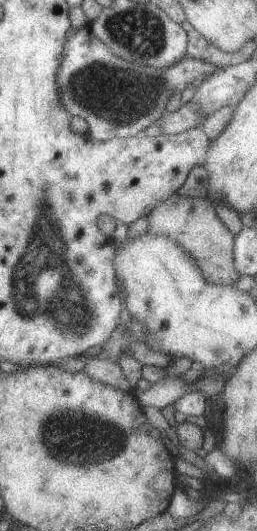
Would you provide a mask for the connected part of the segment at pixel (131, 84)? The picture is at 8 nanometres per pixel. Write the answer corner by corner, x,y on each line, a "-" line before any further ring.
89,23
80,28
71,26
67,29
62,51
63,57
60,59
54,77
61,107
71,117
77,115
77,117
84,119
87,123
89,136
101,141
133,137
143,132
146,127
156,123
162,117
169,97
180,95
188,85
197,88
216,69
213,64
185,54
176,62
167,64
162,68
127,63
109,51
107,46
91,33

